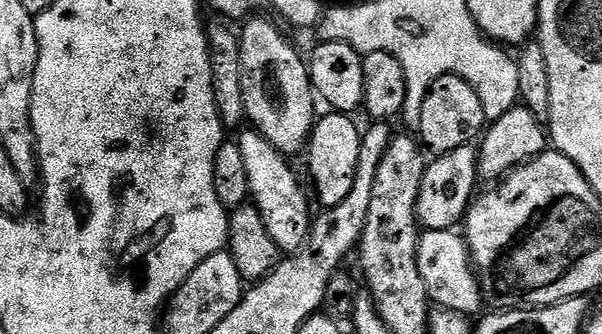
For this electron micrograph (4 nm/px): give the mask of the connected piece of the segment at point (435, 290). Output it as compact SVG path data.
M425 229L419 241L419 277L423 277L423 285L427 285L429 298L438 308L448 311L459 311L473 317L483 307L481 280L477 278L473 266L473 258L469 256L469 244L460 230Z

